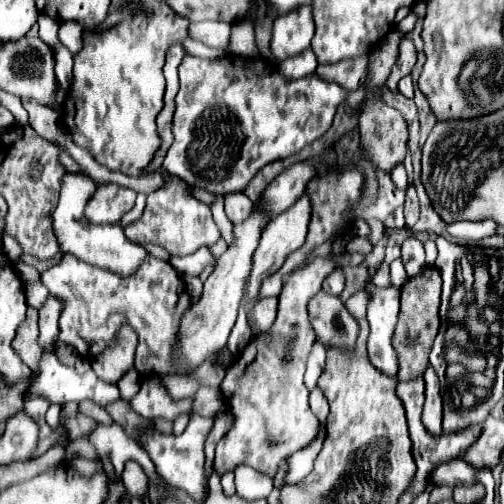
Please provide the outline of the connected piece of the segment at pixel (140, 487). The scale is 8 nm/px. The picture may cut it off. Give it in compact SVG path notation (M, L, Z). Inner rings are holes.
M133 460L125 462L125 470L123 470L121 478L123 478L123 484L125 484L129 496L143 496L147 492L149 478L137 462L133 462Z

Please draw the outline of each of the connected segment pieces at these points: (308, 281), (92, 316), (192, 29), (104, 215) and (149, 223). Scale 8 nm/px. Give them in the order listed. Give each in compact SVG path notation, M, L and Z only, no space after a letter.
M313 258L305 266L291 272L279 294L273 328L265 330L265 342L251 340L235 362L225 368L221 394L231 410L233 426L217 444L215 468L219 474L233 470L239 464L247 464L275 478L283 460L303 450L319 436L321 422L309 408L309 390L303 384L307 358L315 344L307 304L321 290L325 276L333 270L333 258Z
M63 254L61 260L53 268L49 268L41 274L41 282L49 288L51 296L55 296L57 300L63 302L63 312L61 312L61 322L59 322L61 332L59 332L57 340L47 346L47 350L53 350L55 344L65 342L65 344L73 346L81 356L95 358L113 340L113 336L115 336L117 328L121 328L121 324L131 324L131 328L139 336L139 346L137 346L137 370L139 370L139 374L143 374L143 376L149 376L149 374L167 376L167 374L175 372L171 350L173 350L175 334L179 328L179 318L189 308L191 302L189 302L189 294L185 292L185 284L181 280L179 272L169 262L147 256L135 274L117 276L115 272L109 272L105 268L85 264L83 260L77 260L77 256Z
M199 22L199 24L191 24L189 26L189 34L191 38L211 46L211 48L219 48L223 52L229 50L229 36L231 36L231 26L229 24L221 24L221 22Z
M99 184L85 208L85 216L95 224L117 224L135 206L135 192L117 184Z
M161 172L161 176L165 184L147 196L143 216L125 228L125 236L141 246L161 246L171 256L187 256L201 246L213 246L221 234L211 216L211 206L197 200L191 192L191 186L185 184L185 180L179 180L179 176L173 176L169 172Z

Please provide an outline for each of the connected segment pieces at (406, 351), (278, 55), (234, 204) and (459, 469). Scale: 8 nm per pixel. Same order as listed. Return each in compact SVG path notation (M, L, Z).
M427 266L417 276L409 278L401 288L401 312L393 336L393 346L399 352L399 380L423 376L429 366L429 352L439 330L439 304L441 304L441 274L437 268Z
M301 6L275 20L271 54L277 62L283 62L307 50L311 46L311 38L313 38L311 6Z
M237 192L237 194L229 194L225 198L225 214L227 218L233 222L233 224L241 224L245 222L251 212L253 212L255 204L249 200L249 196L245 196L243 192Z
M455 458L437 466L431 474L431 482L437 486L475 486L475 476L481 468L473 468L473 464L465 464L465 460Z

